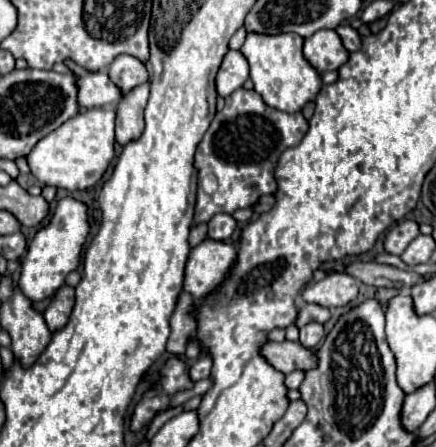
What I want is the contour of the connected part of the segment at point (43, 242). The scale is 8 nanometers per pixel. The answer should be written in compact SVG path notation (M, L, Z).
M65 196L57 200L57 206L53 210L53 216L49 224L37 230L33 236L27 254L21 262L21 276L19 276L19 290L29 300L45 300L53 292L57 292L63 284L69 272L77 270L83 244L89 234L89 220L87 220L87 204Z

